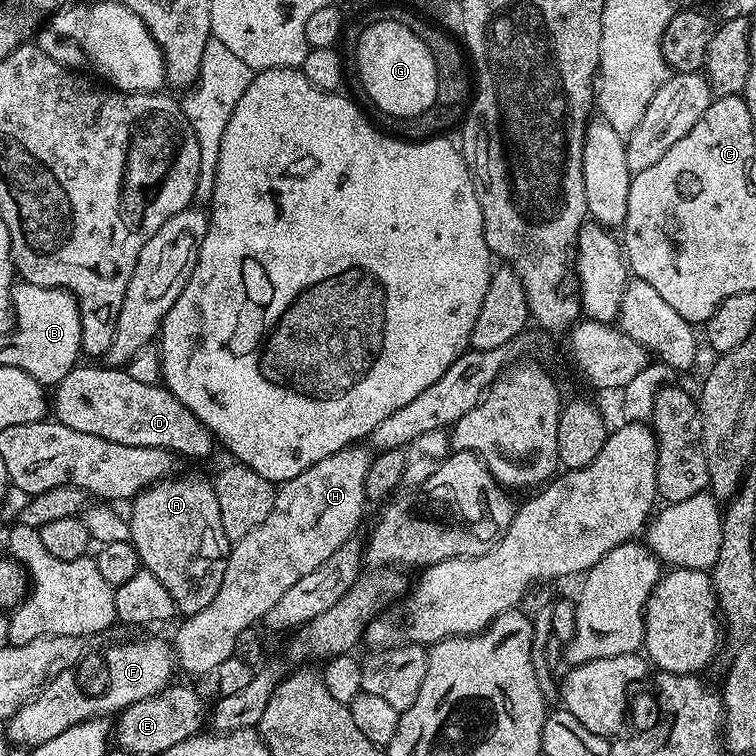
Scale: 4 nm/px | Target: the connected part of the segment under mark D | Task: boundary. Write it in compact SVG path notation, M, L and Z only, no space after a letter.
M77 366L55 385L50 404L59 423L70 426L70 430L82 430L82 434L106 438L106 442L118 442L118 446L167 448L173 454L181 452L196 460L211 454L212 431L172 392L159 383L147 384L131 376L123 367L103 367Z

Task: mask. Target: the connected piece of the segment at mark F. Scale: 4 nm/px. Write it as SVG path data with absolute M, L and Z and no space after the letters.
M158 637L149 640L129 638L123 644L113 644L107 649L104 664L108 667L108 685L101 696L87 696L80 689L71 671L57 672L29 704L23 704L13 716L8 717L6 727L8 739L13 745L33 749L50 738L58 738L62 730L70 730L83 720L103 717L104 712L119 714L134 702L142 702L163 691L173 683L172 675L177 675L178 665L173 645Z

